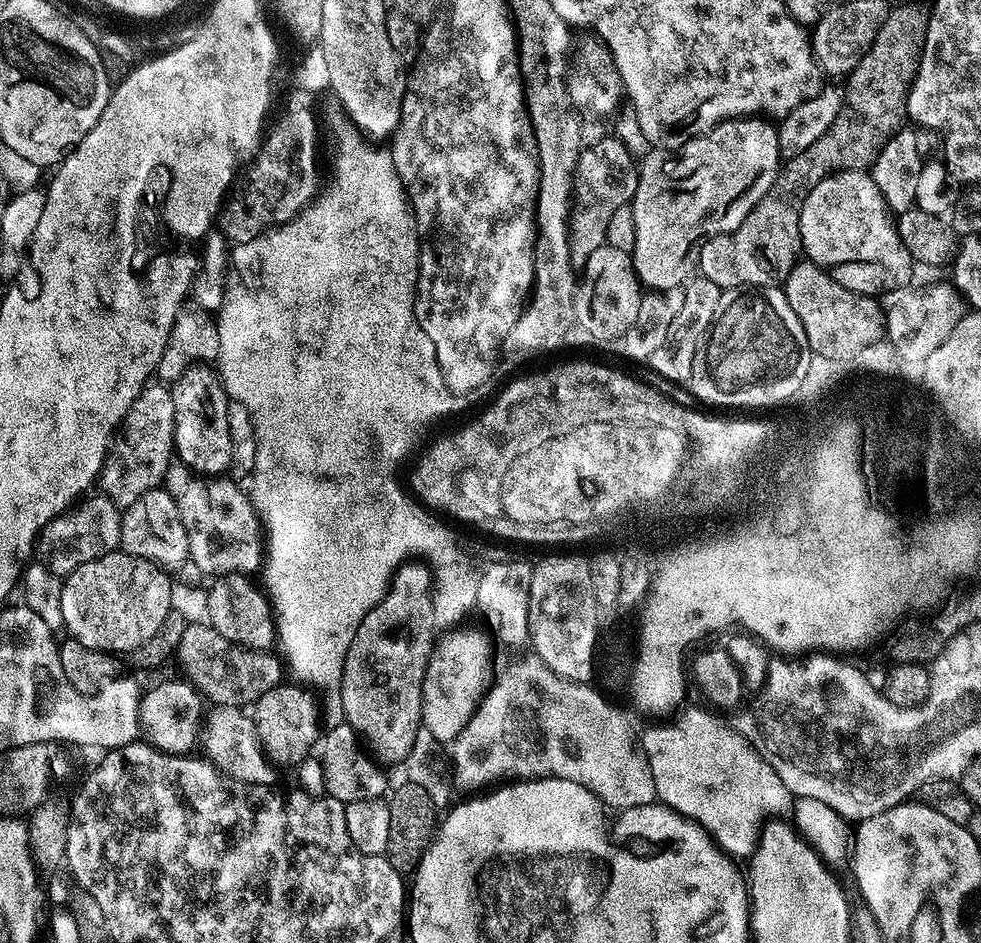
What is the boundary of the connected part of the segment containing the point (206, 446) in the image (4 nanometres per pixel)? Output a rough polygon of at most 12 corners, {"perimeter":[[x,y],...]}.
{"perimeter":[[197,362],[171,381],[179,463],[208,478],[228,466],[228,404]]}

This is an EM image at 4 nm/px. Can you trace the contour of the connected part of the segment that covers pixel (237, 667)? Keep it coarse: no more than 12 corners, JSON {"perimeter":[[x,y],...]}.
{"perimeter":[[185,623],[183,679],[213,705],[273,691],[286,674],[272,650],[232,644]]}

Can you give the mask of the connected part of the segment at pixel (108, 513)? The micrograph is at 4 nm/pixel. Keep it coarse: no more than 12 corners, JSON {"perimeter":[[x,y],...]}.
{"perimeter":[[81,499],[40,529],[56,577],[121,547],[121,509]]}

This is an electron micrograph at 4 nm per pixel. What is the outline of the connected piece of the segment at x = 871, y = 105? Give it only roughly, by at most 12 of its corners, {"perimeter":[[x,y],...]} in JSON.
{"perimeter":[[895,5],[832,125],[781,163],[732,232],[699,245],[723,290],[779,281],[800,204],[867,169],[905,123],[925,9]]}

